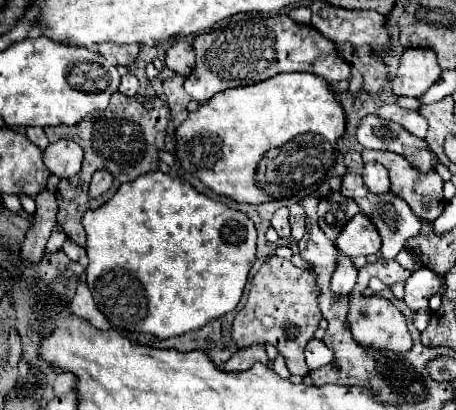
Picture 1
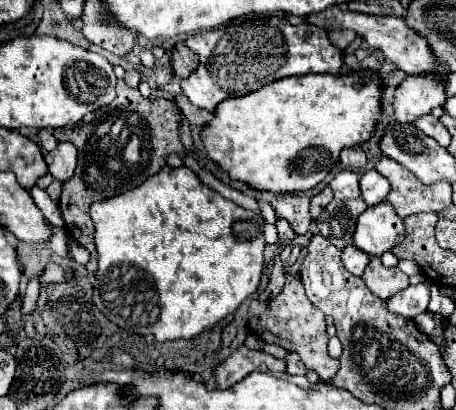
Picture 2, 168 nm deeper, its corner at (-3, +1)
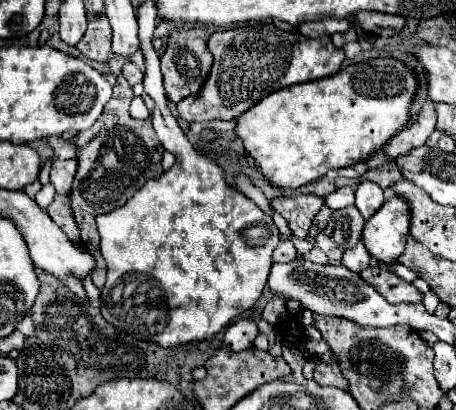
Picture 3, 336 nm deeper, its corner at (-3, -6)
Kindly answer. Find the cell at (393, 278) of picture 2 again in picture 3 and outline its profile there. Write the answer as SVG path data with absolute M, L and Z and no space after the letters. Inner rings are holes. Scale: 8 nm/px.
M369 266L361 272L361 276L363 276L363 280L367 280L367 284L371 284L391 304L403 304L403 302L419 304L419 302L423 302L423 294L413 284L403 282L395 272L387 270L387 268Z

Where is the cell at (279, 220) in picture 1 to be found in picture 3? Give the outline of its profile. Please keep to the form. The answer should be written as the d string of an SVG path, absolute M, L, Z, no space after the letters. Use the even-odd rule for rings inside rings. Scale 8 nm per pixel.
M281 242L273 252L273 262L291 262L297 258L297 252L291 242Z

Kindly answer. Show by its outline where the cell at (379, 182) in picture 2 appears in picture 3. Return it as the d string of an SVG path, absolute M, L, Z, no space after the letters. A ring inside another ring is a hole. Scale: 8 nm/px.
M363 180L357 190L355 190L355 206L357 210L361 212L361 216L365 220L369 220L385 202L385 196L383 196L383 188L375 182L369 182L369 180Z

